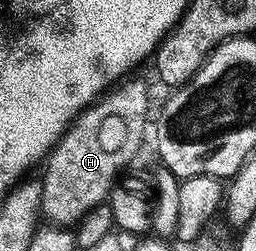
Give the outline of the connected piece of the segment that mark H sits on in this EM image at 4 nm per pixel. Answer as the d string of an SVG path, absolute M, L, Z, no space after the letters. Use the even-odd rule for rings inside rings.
M139 75L122 79L94 104L83 109L47 155L40 180L40 214L56 228L76 226L90 210L104 204L116 184L119 171L125 171L137 153L144 129L149 124L147 113L151 104L148 82L135 76Z

